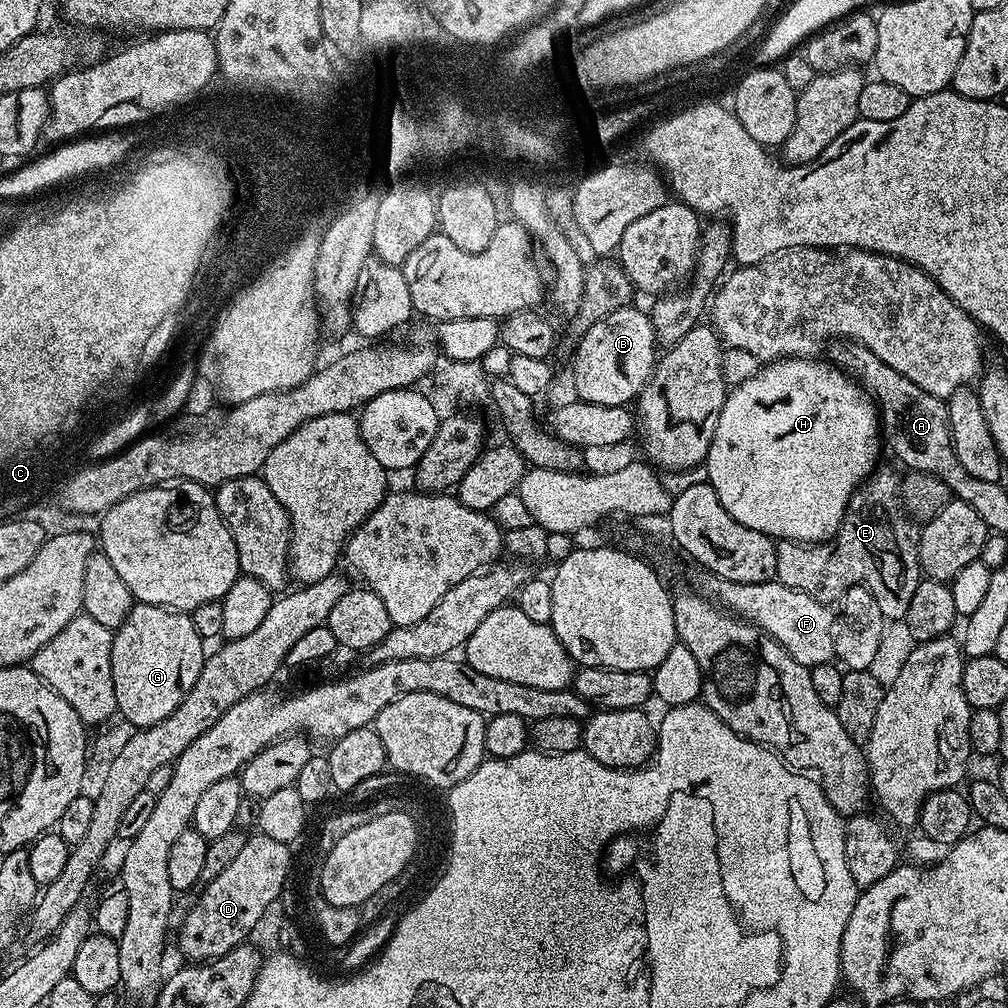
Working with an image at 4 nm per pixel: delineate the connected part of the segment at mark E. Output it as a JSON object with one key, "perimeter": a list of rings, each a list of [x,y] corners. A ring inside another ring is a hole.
{"perimeter":[[[880,472],[868,477],[855,494],[850,498],[848,508],[840,523],[840,529],[829,540],[819,544],[799,544],[797,540],[776,540],[776,579],[794,590],[802,590],[802,594],[810,594],[810,598],[825,602],[836,602],[851,587],[865,587],[878,600],[885,621],[903,621],[906,610],[910,610],[910,598],[914,598],[914,590],[919,586],[922,573],[920,571],[920,528],[917,521],[904,518],[900,521],[892,512],[900,512],[901,477],[892,472]]]}

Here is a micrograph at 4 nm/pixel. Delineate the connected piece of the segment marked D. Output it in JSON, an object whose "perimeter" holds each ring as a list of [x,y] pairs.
{"perimeter":[[[261,834],[249,835],[245,839],[242,851],[234,857],[234,862],[218,874],[209,884],[199,889],[200,897],[185,911],[184,920],[178,926],[180,932],[180,952],[188,962],[207,962],[216,960],[222,954],[234,950],[249,939],[248,935],[257,930],[266,908],[280,896],[283,882],[286,881],[287,872],[291,870],[293,849],[287,844],[274,841]]]}

